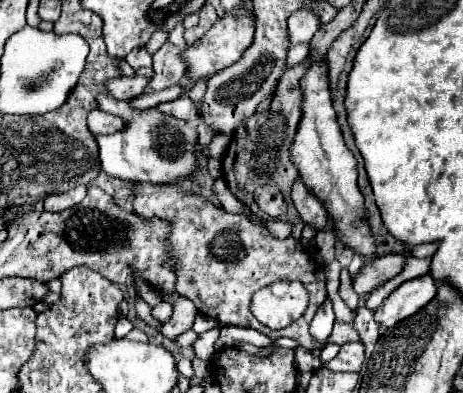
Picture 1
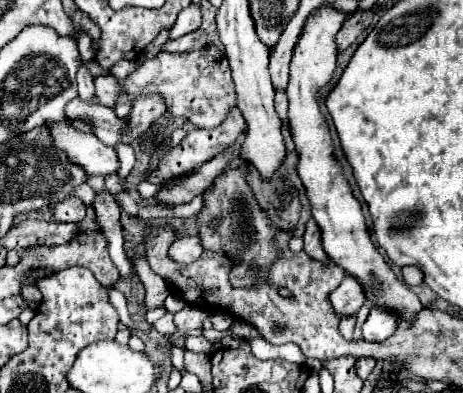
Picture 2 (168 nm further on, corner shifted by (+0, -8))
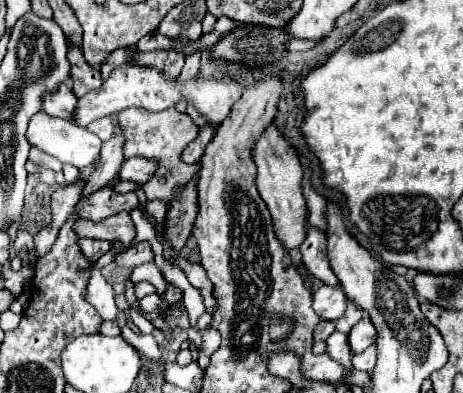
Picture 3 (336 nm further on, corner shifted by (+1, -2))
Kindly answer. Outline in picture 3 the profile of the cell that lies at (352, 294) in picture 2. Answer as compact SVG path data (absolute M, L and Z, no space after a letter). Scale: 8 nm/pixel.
M321 286L313 294L313 310L323 320L339 320L345 314L347 298L341 286Z

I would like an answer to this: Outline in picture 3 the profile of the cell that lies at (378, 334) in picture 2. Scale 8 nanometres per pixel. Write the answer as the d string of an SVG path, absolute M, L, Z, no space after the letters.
M365 314L365 316L353 326L353 330L349 332L351 350L353 350L353 354L357 354L357 352L365 350L367 346L371 346L371 344L375 344L375 342L377 342L377 330L375 330L371 318Z

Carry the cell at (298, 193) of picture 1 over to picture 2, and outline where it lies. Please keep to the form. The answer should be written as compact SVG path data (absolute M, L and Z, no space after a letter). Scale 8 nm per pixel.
M310 218L310 222L306 224L306 232L304 232L304 252L308 256L312 256L312 260L318 260L320 264L330 264L324 248L322 248L322 238L318 232L318 224L314 224L314 220Z

